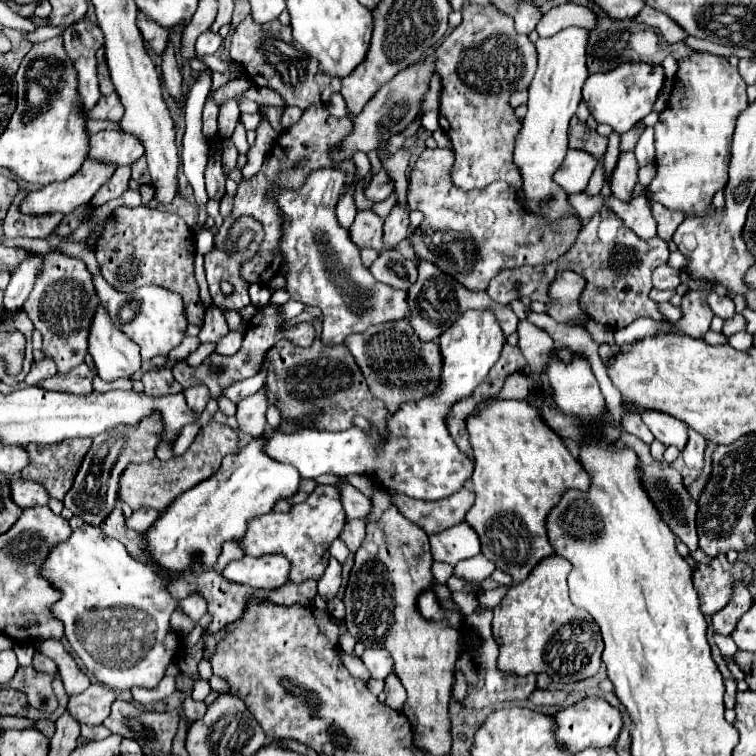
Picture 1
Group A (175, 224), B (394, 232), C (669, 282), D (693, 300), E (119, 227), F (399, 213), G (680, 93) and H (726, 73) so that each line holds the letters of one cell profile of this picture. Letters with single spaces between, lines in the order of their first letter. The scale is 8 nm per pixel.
A E
B F
C
D
G H

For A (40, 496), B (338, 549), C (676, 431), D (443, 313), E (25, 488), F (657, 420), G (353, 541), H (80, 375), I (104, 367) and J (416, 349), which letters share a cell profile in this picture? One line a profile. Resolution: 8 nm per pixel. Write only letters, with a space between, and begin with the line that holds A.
A E
B
C F
D
G
H
I
J

